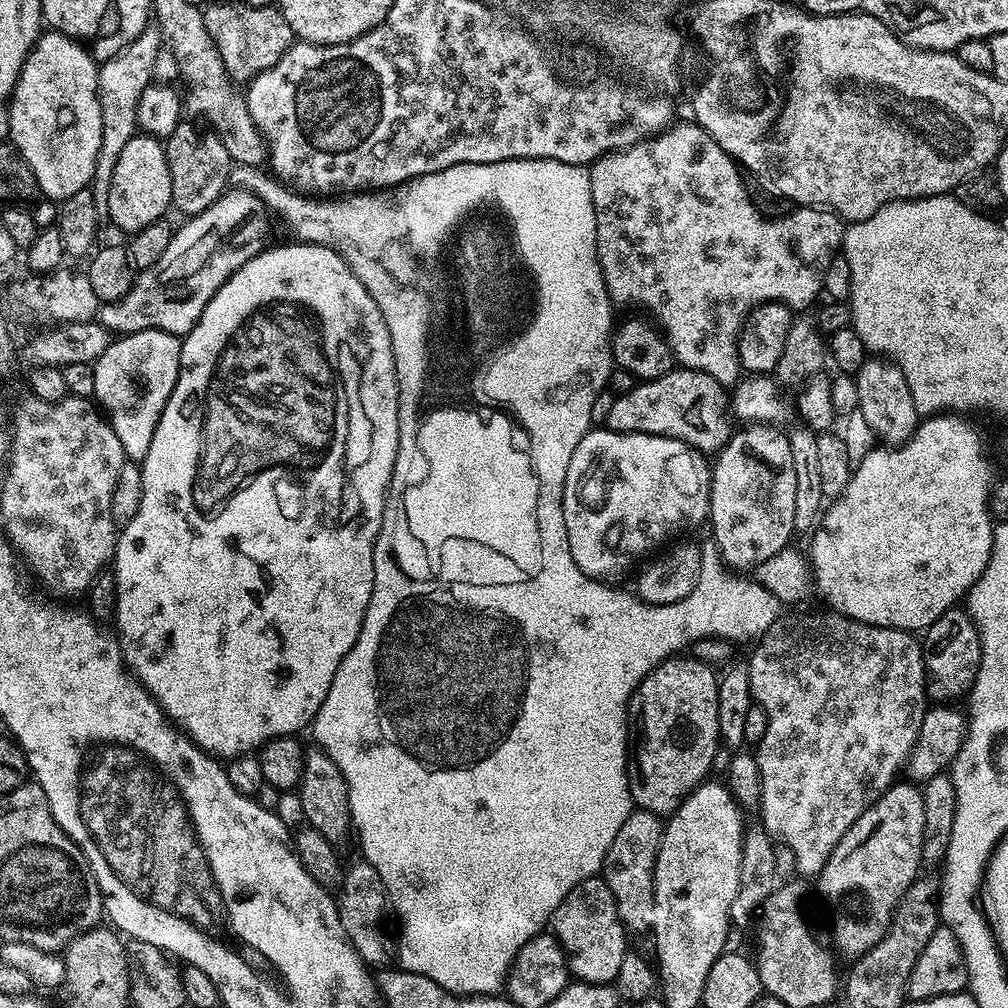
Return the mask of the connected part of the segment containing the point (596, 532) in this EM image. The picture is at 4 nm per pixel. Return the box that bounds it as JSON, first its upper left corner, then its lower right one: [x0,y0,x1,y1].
[564,426,712,582]

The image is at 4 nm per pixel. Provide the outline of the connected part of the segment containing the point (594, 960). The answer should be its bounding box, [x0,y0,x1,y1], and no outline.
[550,875,626,984]

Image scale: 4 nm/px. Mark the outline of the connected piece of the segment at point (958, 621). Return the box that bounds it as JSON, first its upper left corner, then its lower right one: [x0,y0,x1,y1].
[922,607,980,706]

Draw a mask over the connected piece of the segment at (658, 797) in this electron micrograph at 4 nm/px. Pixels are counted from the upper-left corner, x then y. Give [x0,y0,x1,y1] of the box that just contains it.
[628,658,720,818]

